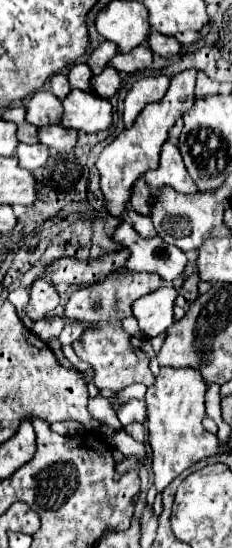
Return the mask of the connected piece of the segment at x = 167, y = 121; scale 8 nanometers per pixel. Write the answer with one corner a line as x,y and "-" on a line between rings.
186,70
182,74
176,74
172,78
174,82
170,84
166,96
162,98
162,102
154,102
148,104
142,114
136,118
132,128
126,128
122,134
118,134
114,138
114,142
110,146
106,146
96,162
96,168
100,170
100,190
104,194
106,200
106,210
110,216
120,218
130,204
130,186
134,186
134,182
144,176
148,170
156,170
158,168
158,158
160,158
160,148
166,142
166,128
172,128
174,122
178,118
182,118
184,112
190,110
190,106
194,106
194,80
196,80
196,72
194,70

